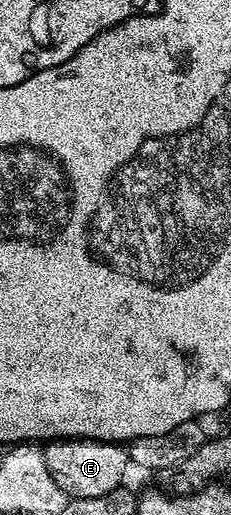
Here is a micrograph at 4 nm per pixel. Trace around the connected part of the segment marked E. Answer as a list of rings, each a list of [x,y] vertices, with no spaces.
[[[91,438],[51,440],[45,443],[42,455],[48,464],[48,472],[52,472],[52,480],[56,480],[56,484],[60,484],[70,498],[104,496],[104,492],[112,492],[117,486],[123,485],[122,477],[128,469],[127,451],[121,445],[94,442]]]

